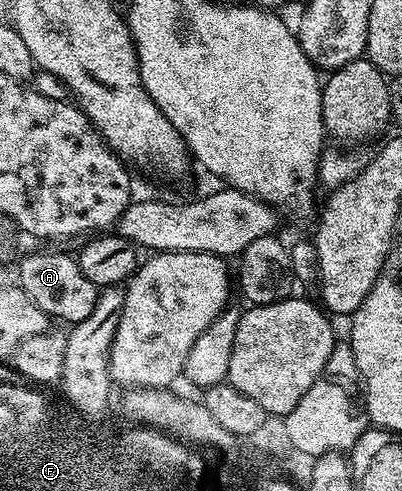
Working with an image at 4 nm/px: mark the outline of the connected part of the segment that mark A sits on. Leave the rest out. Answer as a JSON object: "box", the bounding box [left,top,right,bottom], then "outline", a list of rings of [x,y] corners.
{"box":[18,250,100,324],"outline":[[[36,250],[33,254],[28,254],[20,262],[20,279],[18,285],[20,289],[42,308],[42,312],[48,314],[49,319],[61,318],[67,324],[84,322],[90,312],[94,312],[94,304],[100,299],[100,290],[90,280],[86,280],[86,275],[82,273],[79,261],[68,254],[63,254],[60,250]]]}

